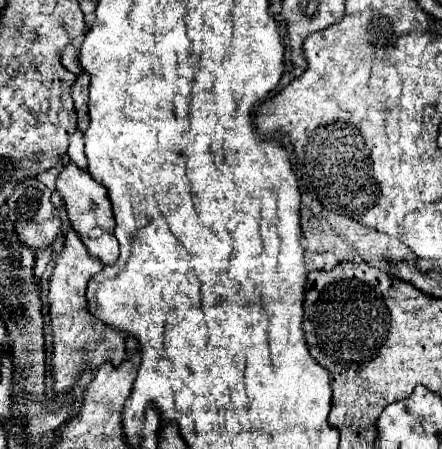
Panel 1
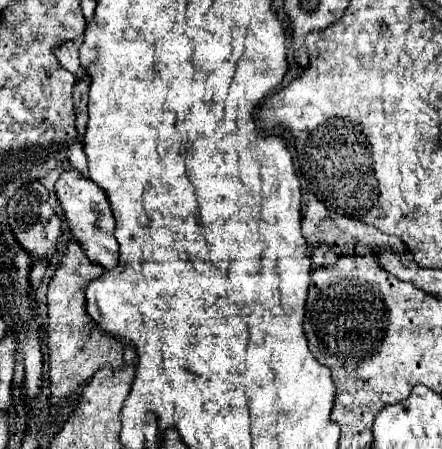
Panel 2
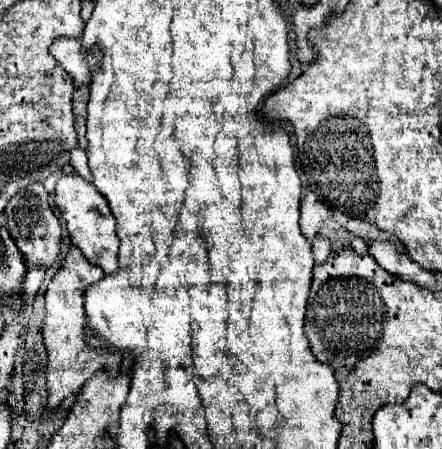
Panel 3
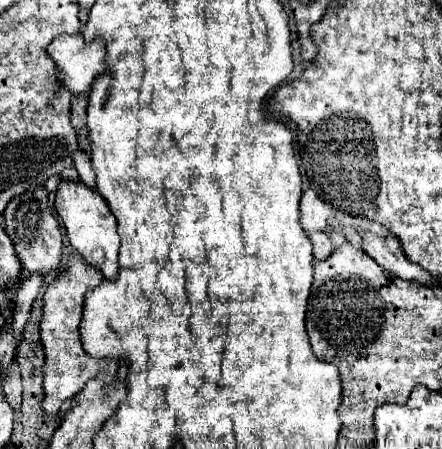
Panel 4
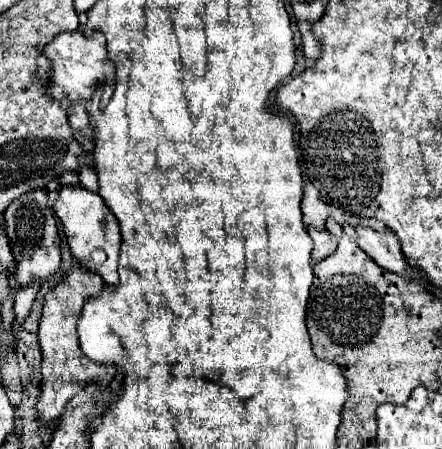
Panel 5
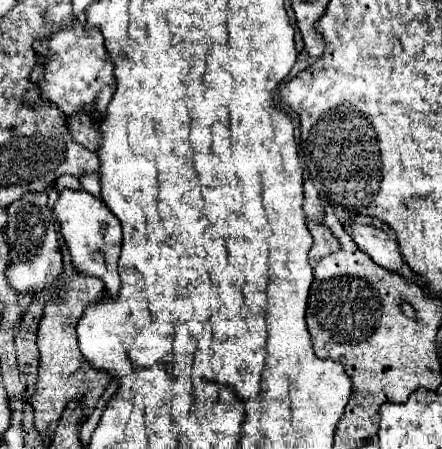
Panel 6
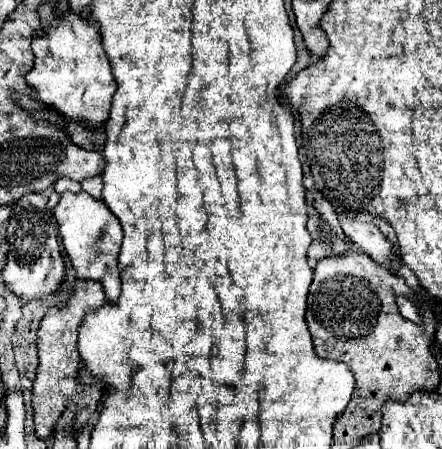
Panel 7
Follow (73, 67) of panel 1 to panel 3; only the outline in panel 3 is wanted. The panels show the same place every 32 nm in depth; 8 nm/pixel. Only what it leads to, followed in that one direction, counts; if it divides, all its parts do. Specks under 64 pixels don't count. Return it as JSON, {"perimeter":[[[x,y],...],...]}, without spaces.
{"perimeter":[[[58,38],[50,46],[50,54],[58,60],[58,64],[74,78],[74,86],[90,84],[90,68],[100,62],[100,52],[94,50],[88,58],[82,56],[82,44],[74,38]]]}

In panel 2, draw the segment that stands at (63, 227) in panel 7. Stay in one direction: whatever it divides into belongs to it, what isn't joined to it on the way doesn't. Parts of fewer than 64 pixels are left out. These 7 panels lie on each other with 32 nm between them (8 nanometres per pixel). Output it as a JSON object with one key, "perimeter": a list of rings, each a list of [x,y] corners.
{"perimeter":[[[70,168],[60,174],[56,194],[70,224],[70,232],[82,244],[86,256],[104,268],[114,268],[118,264],[118,242],[114,238],[114,216],[104,192],[100,192],[100,188],[96,188],[88,176],[80,174],[76,168]]]}

